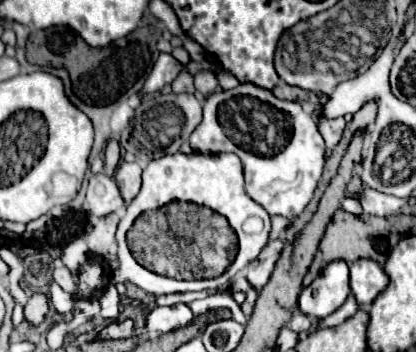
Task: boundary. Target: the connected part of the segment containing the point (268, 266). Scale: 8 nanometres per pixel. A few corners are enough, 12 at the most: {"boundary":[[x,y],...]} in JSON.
{"boundary":[[277,238],[249,264],[247,282],[259,292],[267,284],[281,250]]}

